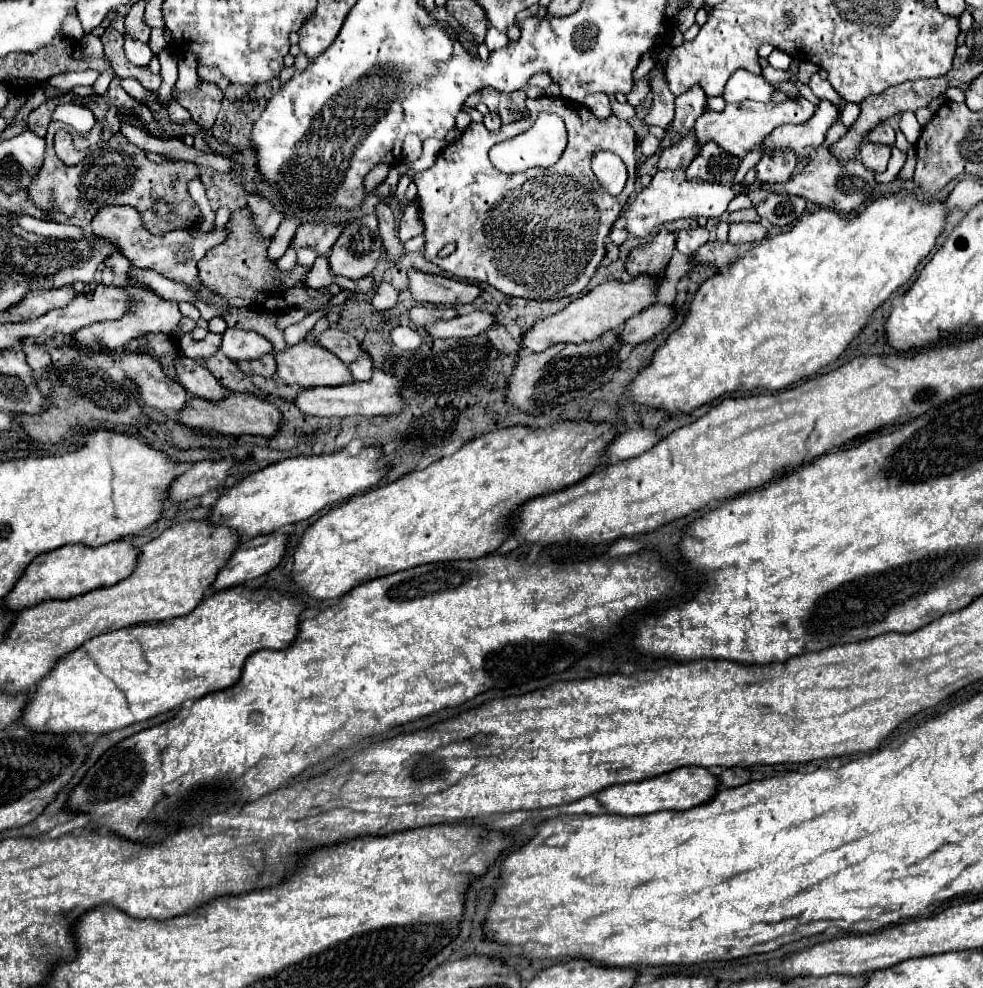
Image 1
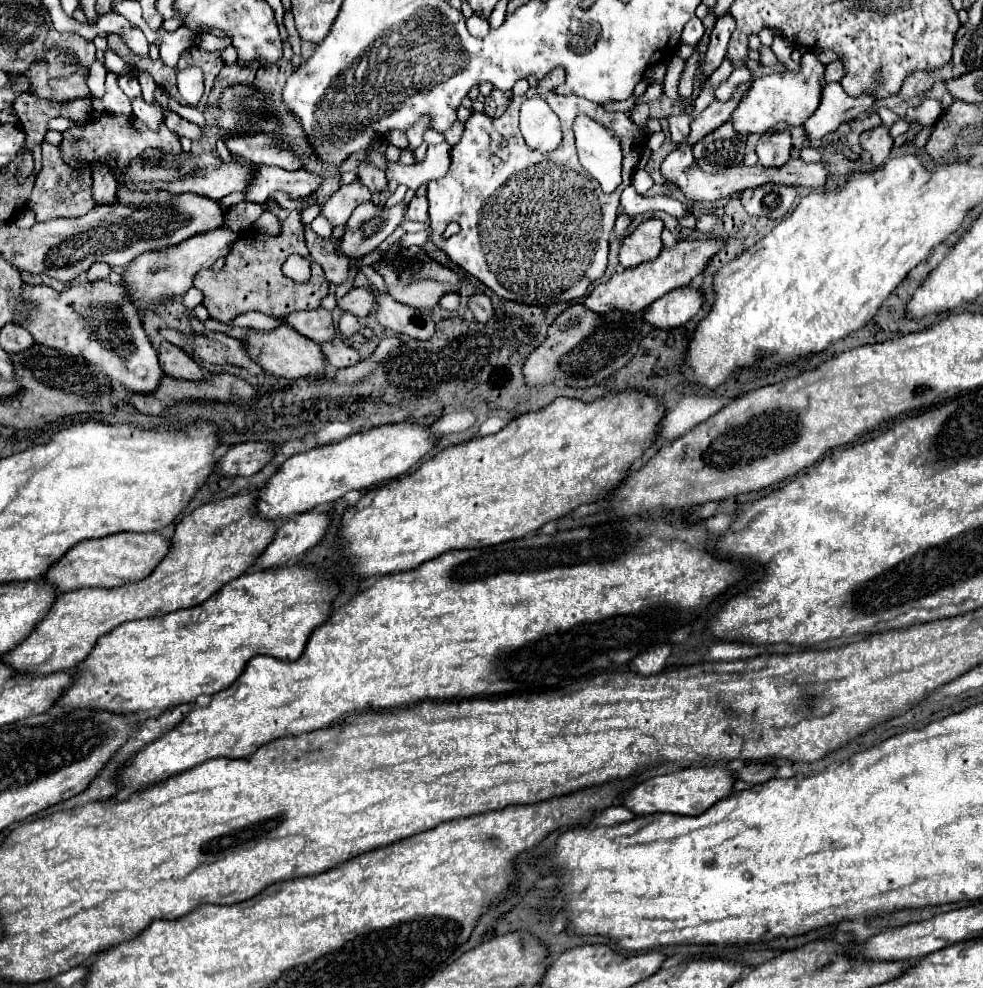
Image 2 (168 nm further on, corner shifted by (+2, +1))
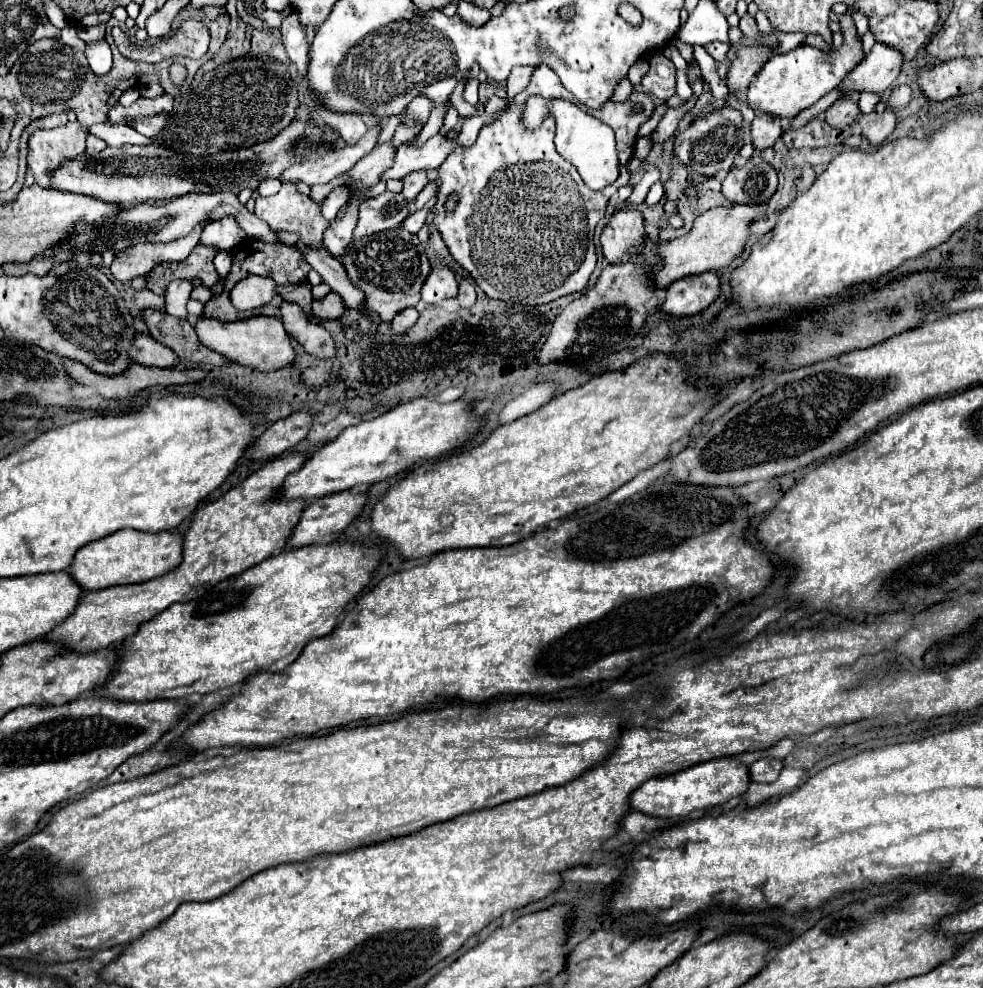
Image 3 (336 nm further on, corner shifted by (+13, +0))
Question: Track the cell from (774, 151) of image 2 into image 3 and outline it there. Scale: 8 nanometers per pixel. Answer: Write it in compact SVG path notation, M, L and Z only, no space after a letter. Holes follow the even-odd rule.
M758 115L752 121L752 145L756 151L762 151L766 147L772 147L780 135L782 135L782 125L780 123L772 123L772 117L768 115Z

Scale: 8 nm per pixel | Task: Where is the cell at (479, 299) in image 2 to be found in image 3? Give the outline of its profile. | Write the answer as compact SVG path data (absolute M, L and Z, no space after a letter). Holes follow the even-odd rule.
M462 281L460 287L458 287L458 301L460 301L460 307L472 307L474 301L476 301L476 289L470 281Z

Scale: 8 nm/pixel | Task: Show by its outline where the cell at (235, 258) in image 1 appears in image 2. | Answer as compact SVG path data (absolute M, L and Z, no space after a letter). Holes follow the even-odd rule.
M267 200L267 206L281 220L281 234L269 236L257 230L247 230L233 244L221 272L215 274L211 272L211 268L207 268L201 270L193 280L193 286L205 294L203 306L209 310L209 316L223 324L229 324L233 318L249 310L263 312L273 318L285 318L297 310L315 310L321 306L321 300L329 294L329 282L323 274L323 268L315 260L311 260L311 254L305 246L301 214L279 208L275 200ZM291 254L301 254L311 260L311 278L307 282L293 282L281 272L281 266Z

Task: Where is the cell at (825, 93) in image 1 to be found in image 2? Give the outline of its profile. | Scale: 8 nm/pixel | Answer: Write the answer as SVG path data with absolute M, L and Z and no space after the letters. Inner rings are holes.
M781 34L775 36L775 40L773 40L773 44L771 44L771 50L773 50L773 54L777 56L777 60L785 64L785 68L789 68L789 70L797 70L797 68L799 68L799 64L789 58L789 54L793 52L793 46L787 44Z

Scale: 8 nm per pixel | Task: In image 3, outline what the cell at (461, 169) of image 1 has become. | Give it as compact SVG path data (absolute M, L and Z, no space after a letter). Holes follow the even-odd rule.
M540 65L534 69L528 87L520 91L492 123L482 127L476 143L470 147L456 147L436 169L438 191L434 225L450 255L470 273L490 299L520 305L550 303L586 287L596 265L594 229L604 217L608 199L630 181L626 165L634 155L638 127L654 111L650 95L636 91L626 103L610 101L602 109L588 110L614 129L621 167L616 183L594 193L584 187L576 169L556 151L552 117L546 117L538 131L524 131L520 127L524 101L536 93L574 101L572 93L564 89L558 75L550 67ZM636 103L642 105L638 113L634 111ZM450 193L458 193L460 197L458 211L454 213L446 213L444 209L444 201ZM548 239L550 243L546 245ZM536 249L548 253L536 253ZM532 259L540 259L534 269L530 267Z

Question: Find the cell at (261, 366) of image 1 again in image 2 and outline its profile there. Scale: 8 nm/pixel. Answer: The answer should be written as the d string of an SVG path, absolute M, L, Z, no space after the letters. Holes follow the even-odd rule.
M205 330L203 334L193 332L193 354L195 358L207 364L233 364L233 366L247 368L255 376L263 374L263 368L255 364L245 352L243 342L229 338L225 334L217 334L209 330Z

